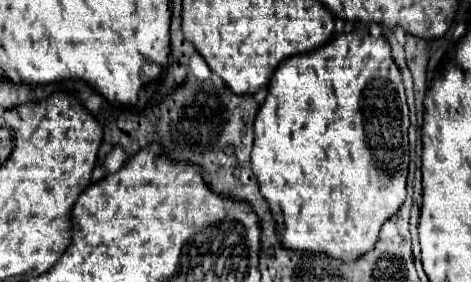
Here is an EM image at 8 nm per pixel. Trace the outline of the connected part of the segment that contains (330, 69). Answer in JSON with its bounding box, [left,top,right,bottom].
[251,29,409,259]

